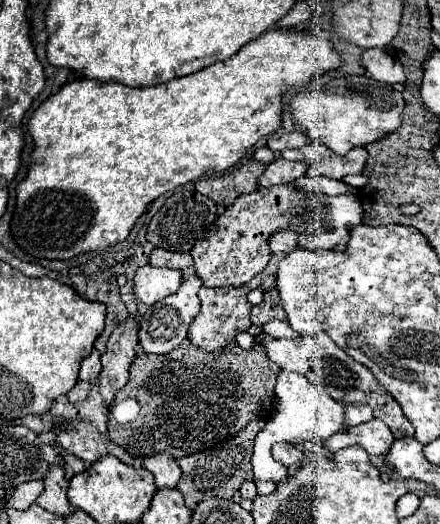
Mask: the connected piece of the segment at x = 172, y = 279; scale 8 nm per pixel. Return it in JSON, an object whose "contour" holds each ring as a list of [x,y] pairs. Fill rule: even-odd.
{"contour":[[[143,265],[135,271],[133,293],[141,303],[153,305],[159,299],[175,293],[177,287],[181,285],[181,277],[183,277],[183,273],[177,269]]]}

